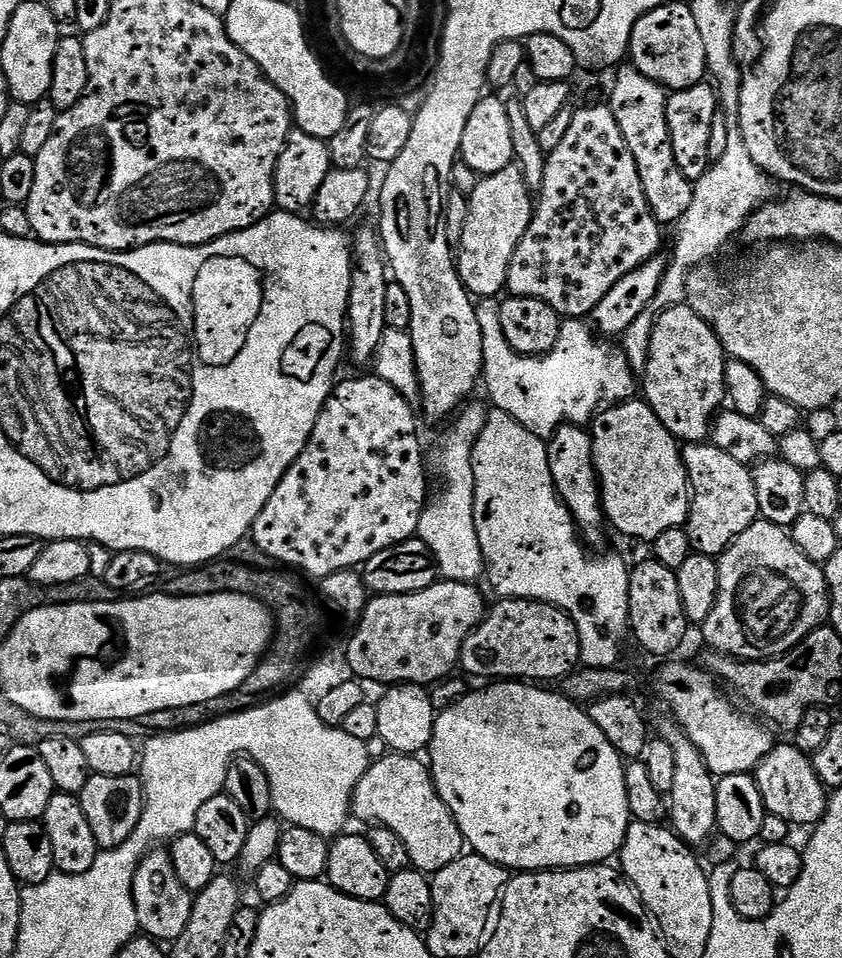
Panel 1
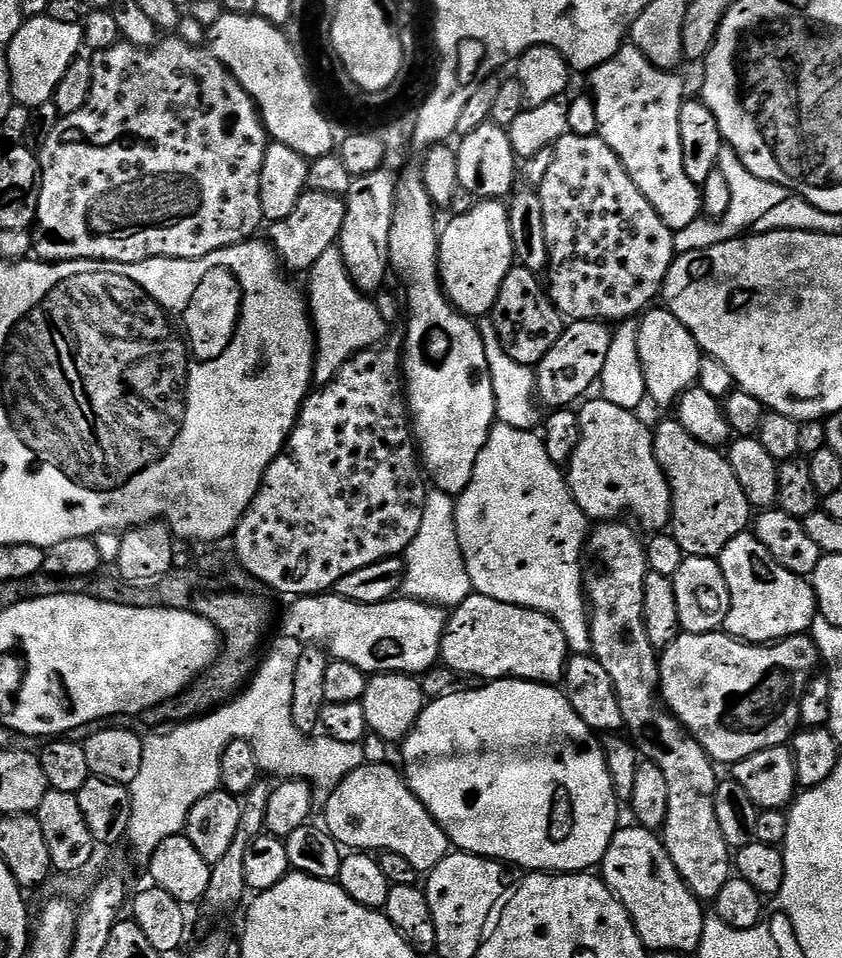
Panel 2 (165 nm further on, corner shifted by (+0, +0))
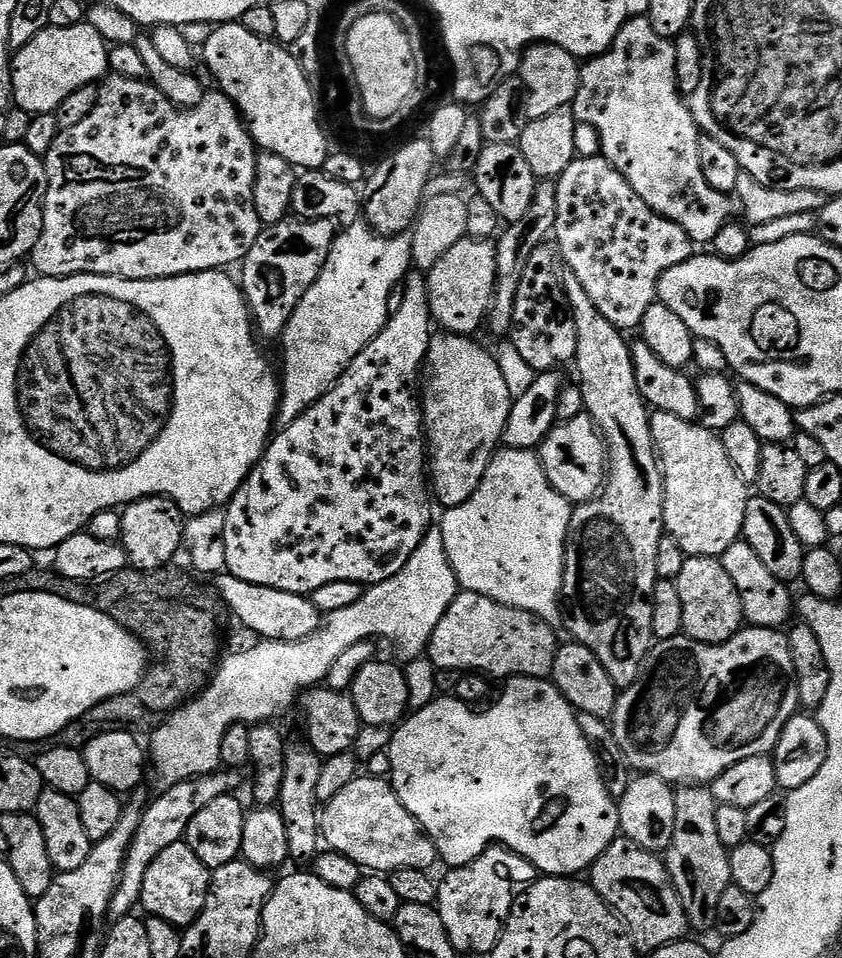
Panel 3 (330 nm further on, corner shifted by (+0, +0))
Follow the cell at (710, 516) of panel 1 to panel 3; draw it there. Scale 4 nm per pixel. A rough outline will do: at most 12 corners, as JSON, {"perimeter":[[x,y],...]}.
{"perimeter":[[653,411],[664,527],[687,556],[741,539],[750,488],[719,435]]}

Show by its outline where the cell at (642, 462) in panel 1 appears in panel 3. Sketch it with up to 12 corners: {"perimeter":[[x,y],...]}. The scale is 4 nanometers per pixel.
{"perimeter":[[586,414],[557,423],[538,449],[573,505],[603,489],[606,445]]}

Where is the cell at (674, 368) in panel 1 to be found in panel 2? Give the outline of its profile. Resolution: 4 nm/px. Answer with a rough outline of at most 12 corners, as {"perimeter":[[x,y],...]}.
{"perimeter":[[667,307],[636,340],[651,403],[675,405],[700,379],[702,349]]}

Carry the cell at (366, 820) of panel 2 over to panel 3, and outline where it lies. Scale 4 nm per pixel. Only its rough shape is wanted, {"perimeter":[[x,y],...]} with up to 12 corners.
{"perimeter":[[357,775],[323,805],[331,851],[372,874],[428,870],[432,839],[391,783]]}

